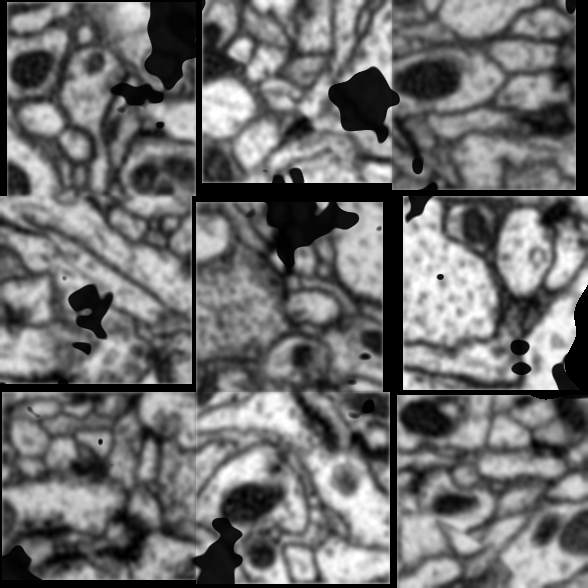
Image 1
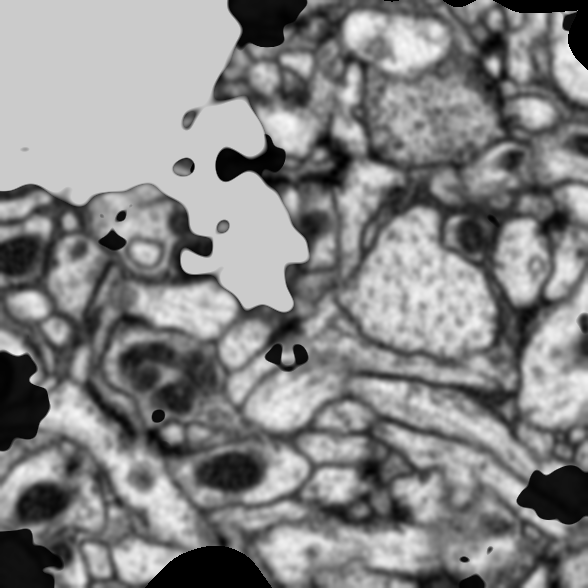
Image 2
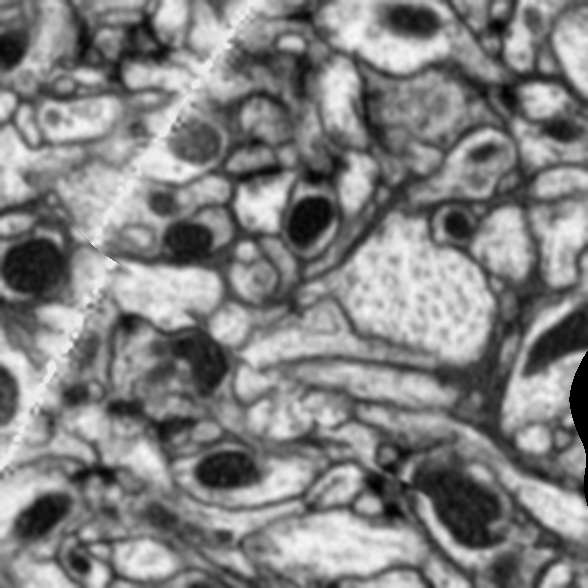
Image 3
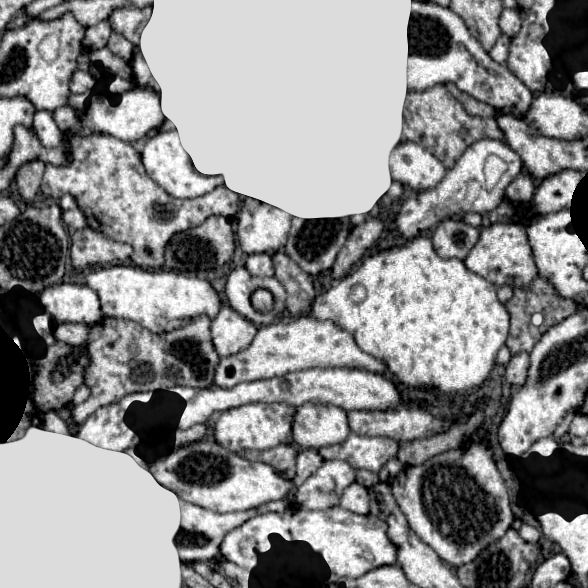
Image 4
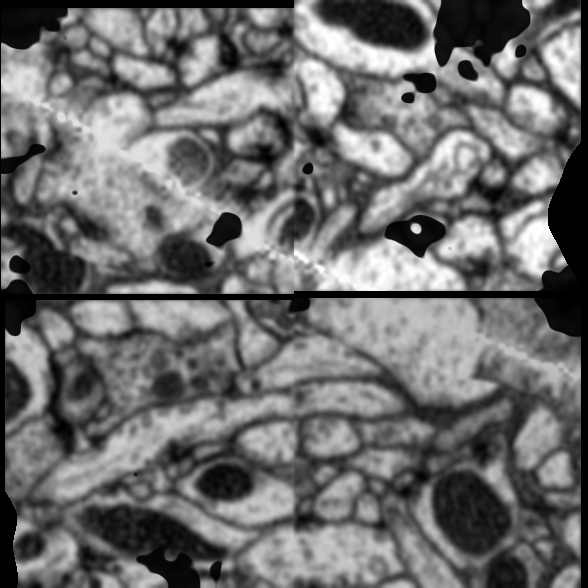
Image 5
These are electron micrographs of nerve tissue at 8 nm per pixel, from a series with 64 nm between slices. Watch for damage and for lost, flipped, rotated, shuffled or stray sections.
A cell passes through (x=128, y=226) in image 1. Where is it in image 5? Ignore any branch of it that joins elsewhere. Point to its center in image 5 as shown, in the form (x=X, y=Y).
(x=558, y=473)

